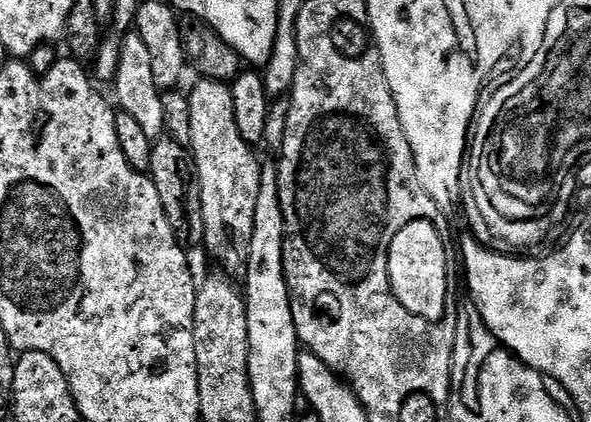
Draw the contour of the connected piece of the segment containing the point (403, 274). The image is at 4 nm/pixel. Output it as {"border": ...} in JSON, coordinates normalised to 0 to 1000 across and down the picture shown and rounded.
{"border":[[[704,519],[675,543],[657,595],[657,656],[670,709],[699,749],[741,765],[760,723],[756,600],[745,552],[724,519]]]}

